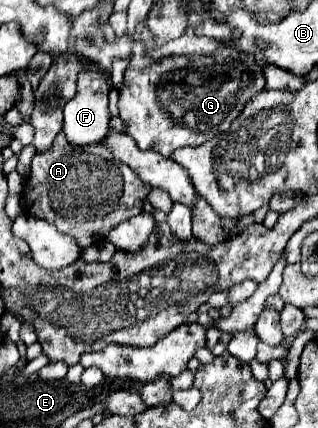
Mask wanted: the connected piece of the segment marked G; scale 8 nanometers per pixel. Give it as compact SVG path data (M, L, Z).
M135 46L133 50L133 56L131 56L131 62L125 70L125 80L123 84L119 86L119 118L123 120L123 126L125 126L125 132L131 134L131 138L137 142L137 146L141 150L155 150L159 154L163 154L165 158L169 158L169 154L177 148L183 148L183 146L201 146L203 142L207 142L209 138L221 134L221 132L227 132L229 130L229 124L239 116L239 112L243 110L245 102L255 96L259 90L263 90L265 82L263 82L263 66L259 66L255 62L255 58L251 58L249 54L243 54L239 50L219 50L219 54L213 54L211 58L163 58L163 62L147 62L147 58L143 58L143 46Z

